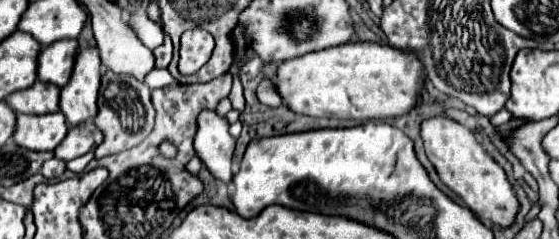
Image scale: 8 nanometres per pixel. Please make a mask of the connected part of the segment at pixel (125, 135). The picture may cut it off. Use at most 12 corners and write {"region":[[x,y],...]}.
{"region":[[107,71],[95,157],[139,145],[155,123],[151,89]]}

